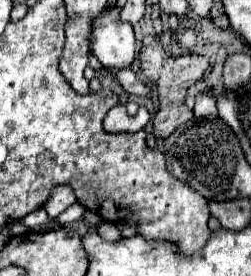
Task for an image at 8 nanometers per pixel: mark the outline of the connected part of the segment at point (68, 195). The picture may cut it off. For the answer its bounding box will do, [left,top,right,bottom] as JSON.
[43,185,75,219]

